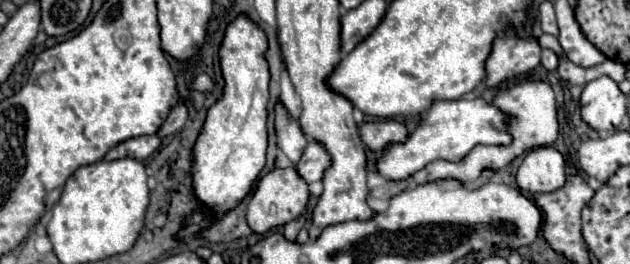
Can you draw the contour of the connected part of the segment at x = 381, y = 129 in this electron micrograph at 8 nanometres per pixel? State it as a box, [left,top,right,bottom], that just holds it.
[360,119,408,151]

